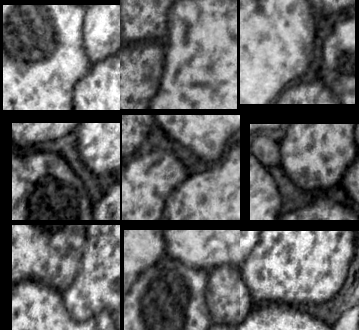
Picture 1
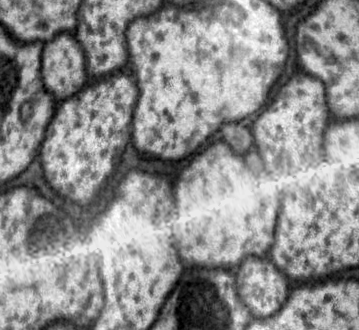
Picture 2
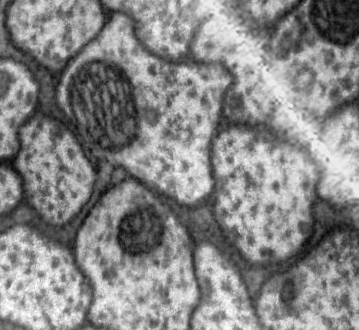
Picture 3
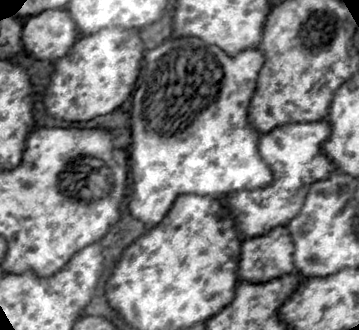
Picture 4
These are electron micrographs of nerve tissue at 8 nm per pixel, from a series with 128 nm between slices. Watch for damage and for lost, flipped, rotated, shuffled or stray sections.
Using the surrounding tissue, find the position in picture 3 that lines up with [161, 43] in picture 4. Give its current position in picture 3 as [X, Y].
[59, 110]

